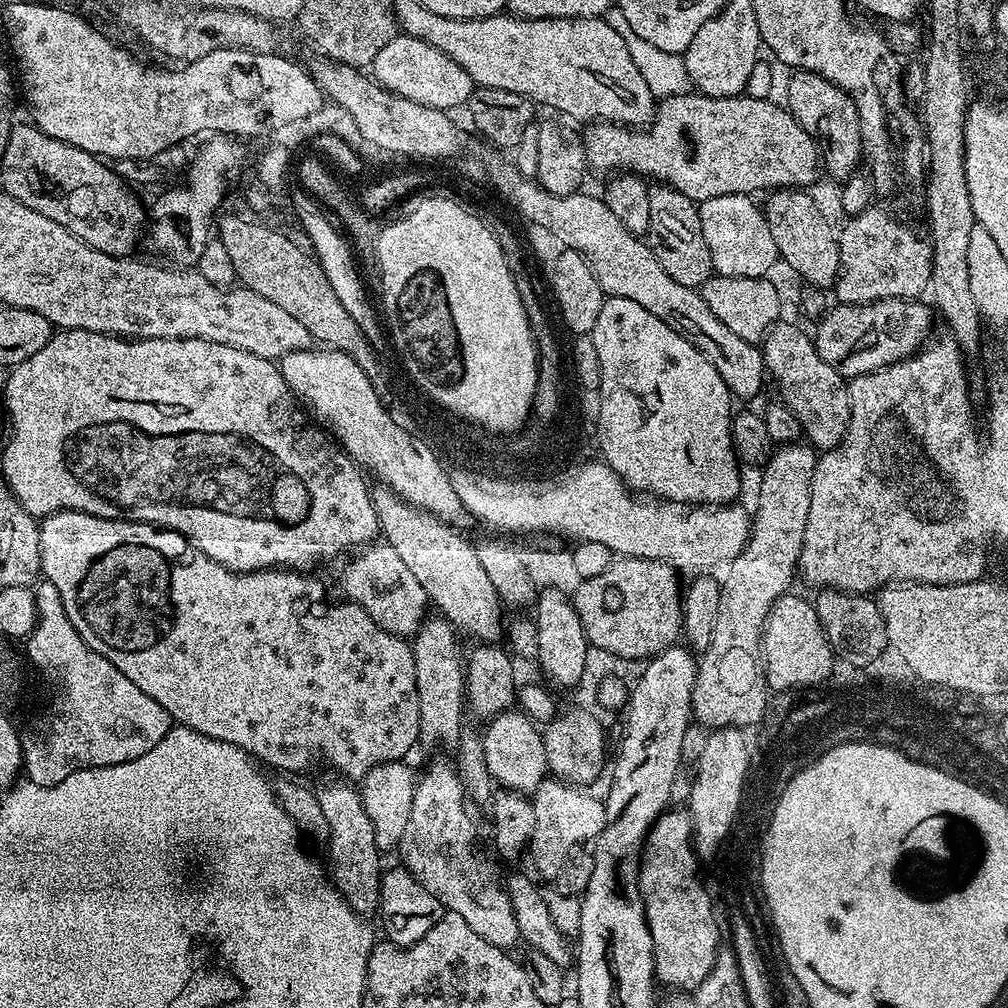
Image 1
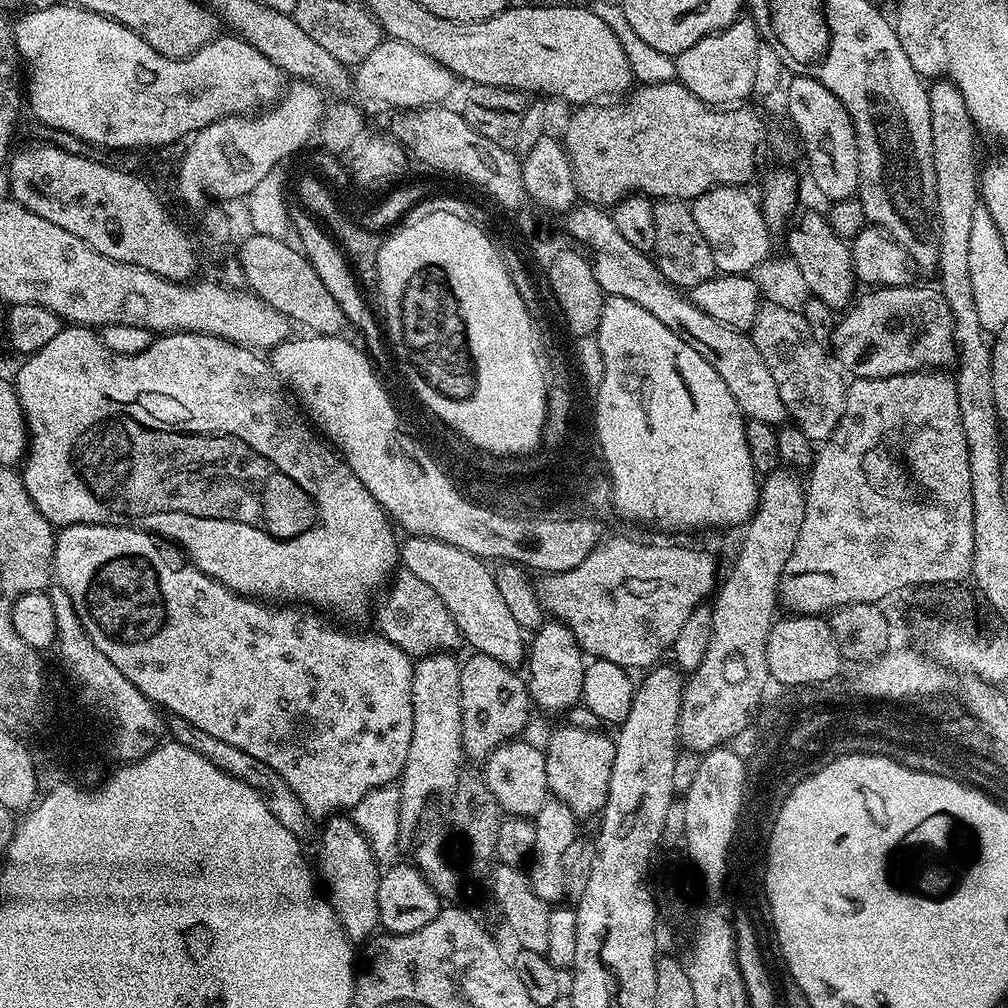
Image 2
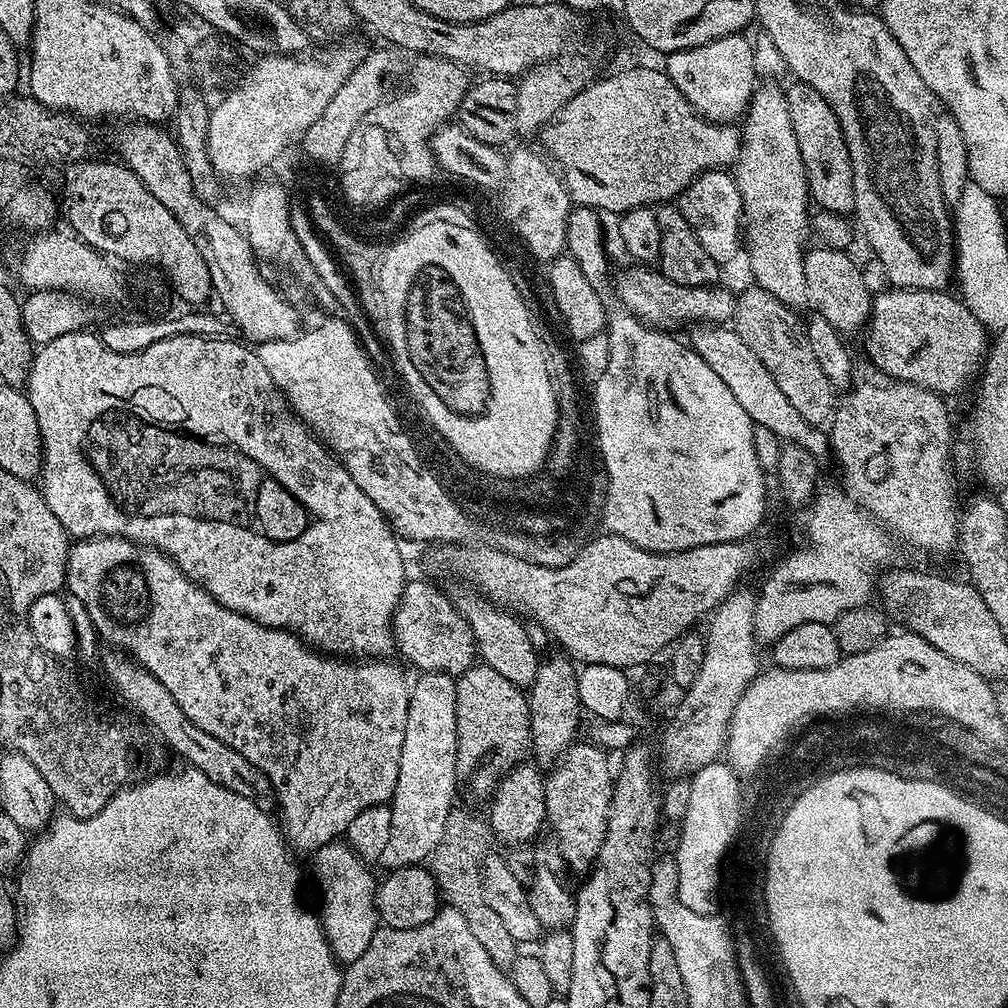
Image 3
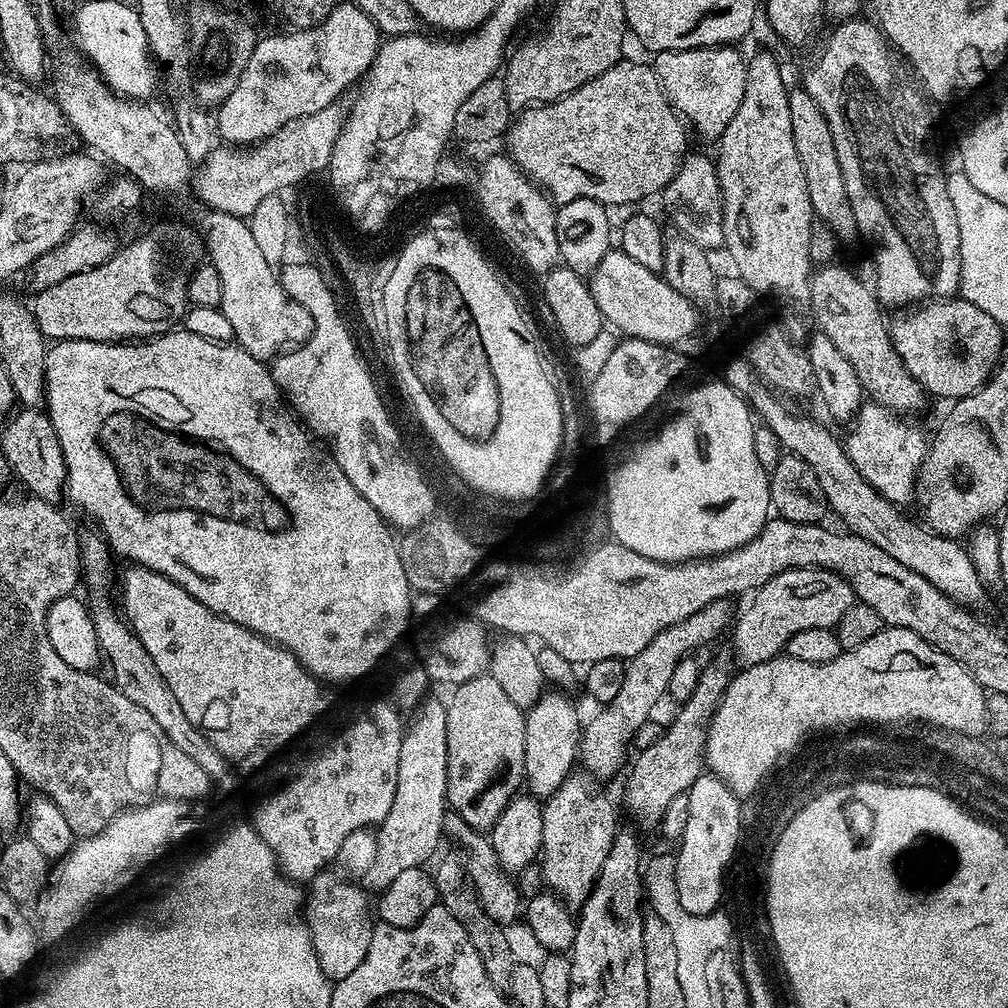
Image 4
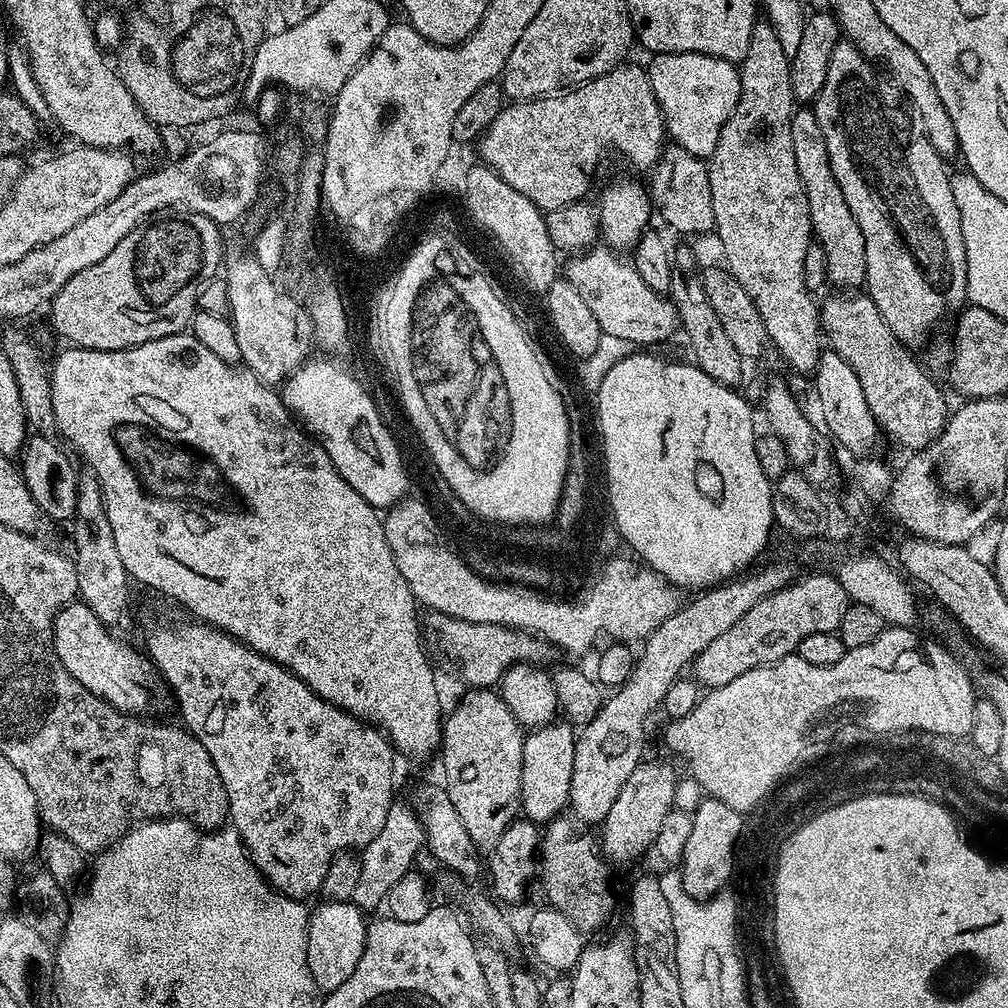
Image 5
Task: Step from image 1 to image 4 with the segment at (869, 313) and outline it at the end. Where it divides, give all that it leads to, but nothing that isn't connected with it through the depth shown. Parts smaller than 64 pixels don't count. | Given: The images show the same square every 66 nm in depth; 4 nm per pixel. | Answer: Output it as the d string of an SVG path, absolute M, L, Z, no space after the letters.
M941 298L935 301L925 301L913 310L904 310L893 316L896 317L891 317L890 331L894 350L898 358L902 358L902 366L910 370L912 377L931 397L934 395L957 400L969 396L992 376L1003 357L1005 329L1001 328L990 314L983 313L978 306L971 305L965 300Z

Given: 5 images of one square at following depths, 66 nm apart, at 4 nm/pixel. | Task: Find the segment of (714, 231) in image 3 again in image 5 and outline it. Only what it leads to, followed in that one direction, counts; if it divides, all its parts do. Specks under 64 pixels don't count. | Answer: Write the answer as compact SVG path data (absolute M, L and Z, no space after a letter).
M669 143L650 169L650 176L650 199L655 211L674 231L711 233L715 229L708 166L701 157L682 150L682 146Z

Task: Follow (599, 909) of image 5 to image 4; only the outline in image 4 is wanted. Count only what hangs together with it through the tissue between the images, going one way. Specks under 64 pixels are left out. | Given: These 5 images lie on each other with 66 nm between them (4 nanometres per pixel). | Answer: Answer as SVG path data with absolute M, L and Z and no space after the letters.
M583 775L568 776L566 782L562 782L562 786L558 786L558 790L554 790L554 794L547 797L542 804L542 846L538 857L540 871L544 874L545 885L569 906L583 906L588 903L588 896L591 895L602 870L602 862L606 862L606 854L610 854L610 846L618 831L616 812L612 809L607 794L596 789L597 781L591 775Z

